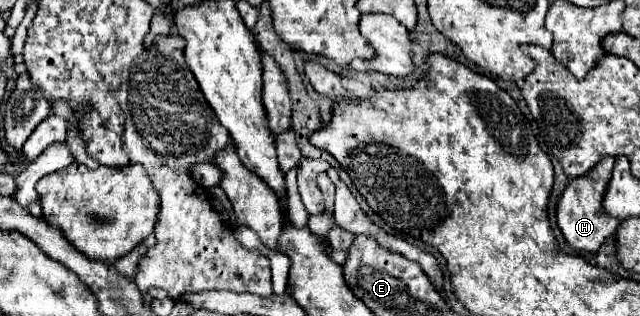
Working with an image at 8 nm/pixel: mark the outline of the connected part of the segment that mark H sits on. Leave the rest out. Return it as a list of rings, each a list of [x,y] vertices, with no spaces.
[[[602,157],[588,173],[580,175],[580,177],[570,177],[566,189],[562,191],[562,195],[556,201],[556,221],[558,227],[564,235],[564,239],[568,241],[568,245],[576,251],[592,251],[596,253],[600,249],[600,245],[604,243],[604,239],[614,237],[616,227],[620,225],[618,219],[604,215],[602,209],[598,209],[602,193],[606,191],[606,185],[610,181],[610,173],[612,173],[612,165],[614,165],[614,157]]]

